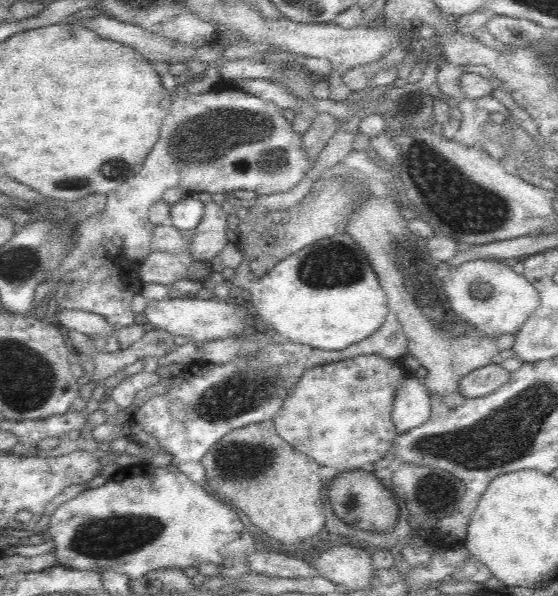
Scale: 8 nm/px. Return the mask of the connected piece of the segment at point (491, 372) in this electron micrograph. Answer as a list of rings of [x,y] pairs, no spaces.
[[[488,363],[464,375],[457,389],[462,396],[468,399],[484,397],[504,386],[509,381],[510,375],[511,373],[502,368],[500,364]]]

